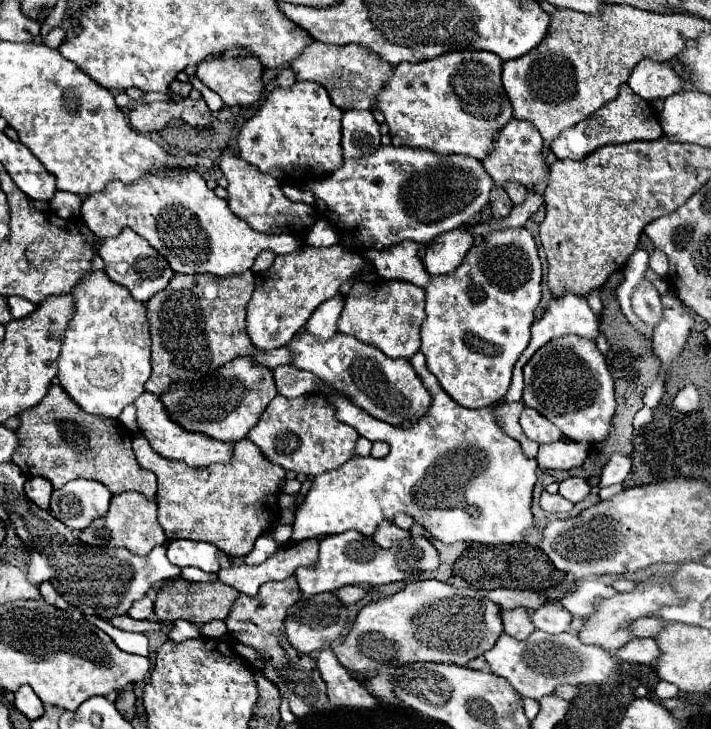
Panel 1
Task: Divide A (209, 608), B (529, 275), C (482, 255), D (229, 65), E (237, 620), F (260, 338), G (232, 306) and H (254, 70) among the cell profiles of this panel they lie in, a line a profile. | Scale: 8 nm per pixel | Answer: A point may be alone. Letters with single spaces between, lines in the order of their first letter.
A
B C
D H
E
F
G

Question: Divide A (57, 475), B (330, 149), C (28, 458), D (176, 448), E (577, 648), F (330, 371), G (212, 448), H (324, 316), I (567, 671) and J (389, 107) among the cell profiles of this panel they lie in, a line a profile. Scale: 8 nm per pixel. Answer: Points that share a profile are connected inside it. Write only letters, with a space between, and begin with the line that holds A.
A C
B
D G
E I
F
H
J

